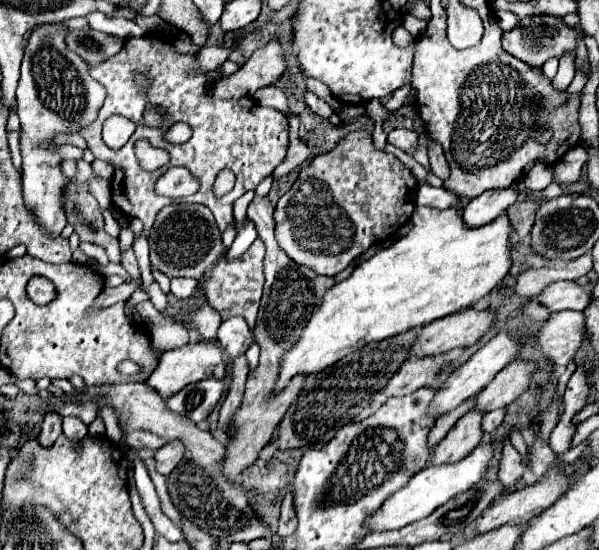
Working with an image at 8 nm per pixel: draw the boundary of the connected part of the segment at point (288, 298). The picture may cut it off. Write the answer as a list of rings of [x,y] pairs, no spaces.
[[[254,197],[250,207],[248,207],[248,219],[252,219],[256,223],[258,237],[266,245],[264,297],[262,297],[258,321],[256,321],[256,327],[254,327],[254,339],[256,339],[256,343],[260,345],[262,351],[260,351],[258,369],[248,375],[242,407],[234,415],[236,433],[228,441],[228,447],[226,447],[224,475],[230,481],[234,481],[236,475],[240,475],[242,469],[246,469],[248,465],[252,465],[256,461],[258,453],[270,443],[276,425],[282,421],[284,413],[288,411],[288,405],[292,405],[292,401],[296,401],[300,389],[304,387],[304,381],[308,377],[292,377],[292,381],[288,381],[288,385],[280,393],[274,393],[276,377],[280,373],[280,357],[284,353],[288,353],[288,349],[292,349],[292,345],[296,345],[296,341],[300,339],[300,333],[304,331],[304,325],[308,323],[312,313],[316,313],[316,309],[320,307],[320,301],[322,301],[324,293],[336,283],[334,277],[318,275],[316,271],[312,271],[304,265],[296,265],[280,249],[280,245],[274,237],[276,235],[276,223],[274,223],[272,213],[274,213],[274,207],[270,205],[268,197]]]

